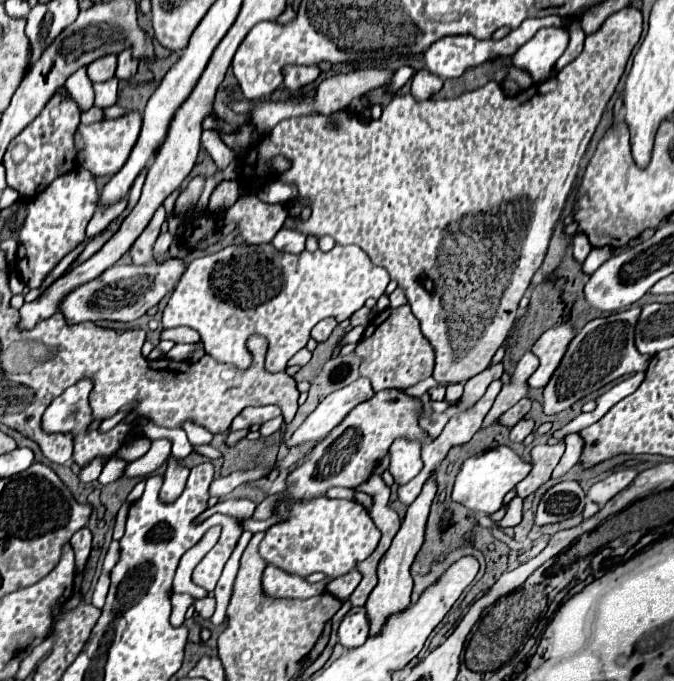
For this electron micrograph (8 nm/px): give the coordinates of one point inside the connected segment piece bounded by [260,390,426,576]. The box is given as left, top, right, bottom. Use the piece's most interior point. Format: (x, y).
(331, 536)

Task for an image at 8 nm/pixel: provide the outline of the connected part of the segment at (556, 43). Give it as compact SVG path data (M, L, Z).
M542 28L532 40L528 40L518 52L506 62L518 70L526 70L532 76L534 84L550 78L550 72L556 60L562 56L568 44L566 28Z

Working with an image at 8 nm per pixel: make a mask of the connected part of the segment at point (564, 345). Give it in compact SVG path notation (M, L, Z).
M564 322L560 326L546 330L536 340L536 344L532 346L532 352L538 356L540 366L528 380L530 388L544 388L548 384L548 380L552 378L552 372L558 368L560 360L564 358L564 352L568 350L572 336L576 336L576 330L572 328L570 322Z

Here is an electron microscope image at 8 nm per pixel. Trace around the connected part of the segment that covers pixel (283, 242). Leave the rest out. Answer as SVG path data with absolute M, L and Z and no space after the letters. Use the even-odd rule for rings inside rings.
M282 228L276 238L272 240L272 246L280 252L288 252L288 254L300 254L304 250L304 242L306 236L294 228Z

